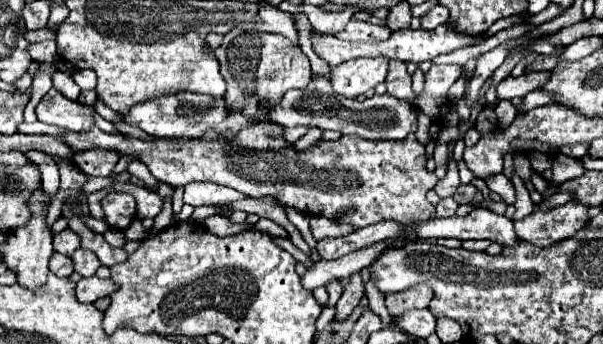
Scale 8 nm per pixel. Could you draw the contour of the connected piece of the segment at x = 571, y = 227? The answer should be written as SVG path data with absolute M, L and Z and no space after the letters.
M567 202L565 206L553 208L549 212L533 210L527 218L515 220L515 232L527 242L547 248L575 236L585 222L587 208L583 204Z

